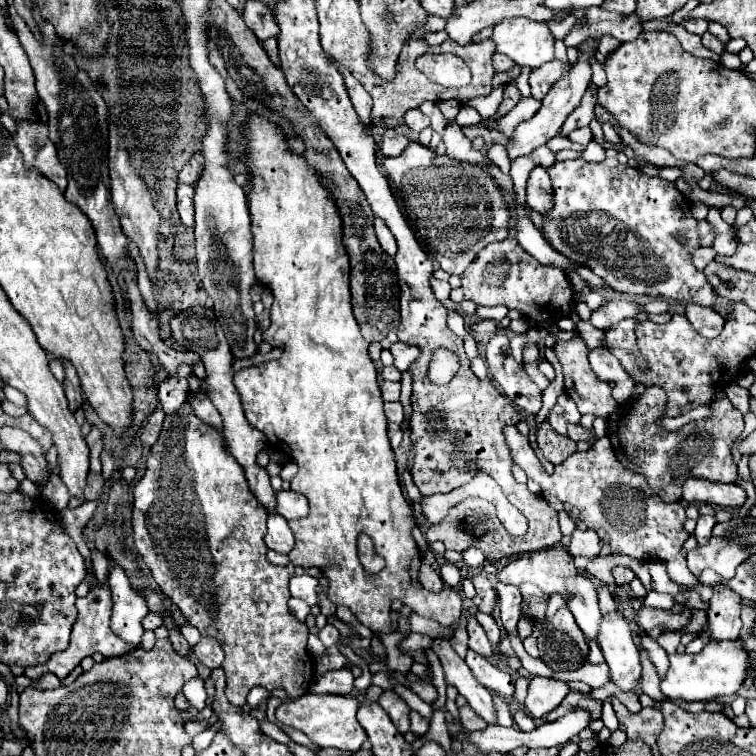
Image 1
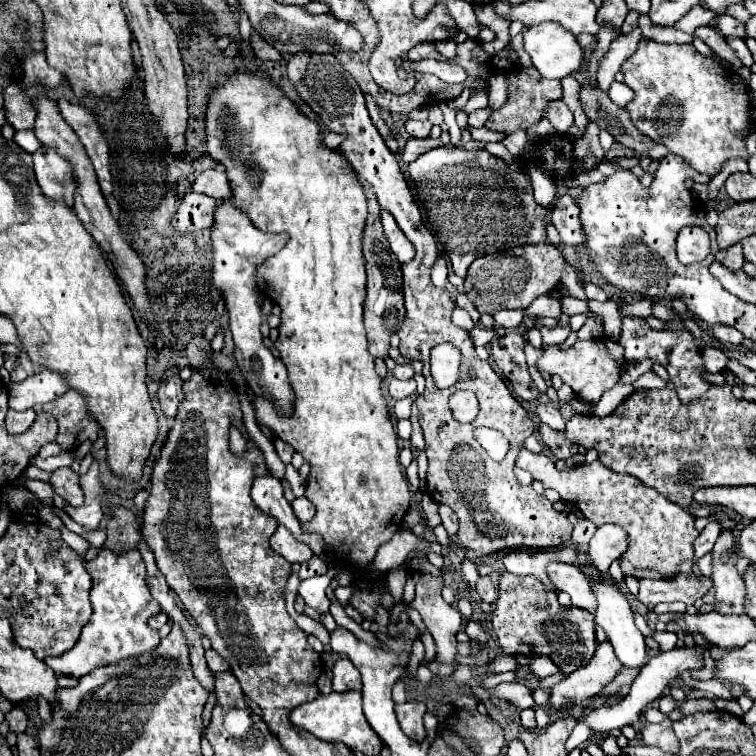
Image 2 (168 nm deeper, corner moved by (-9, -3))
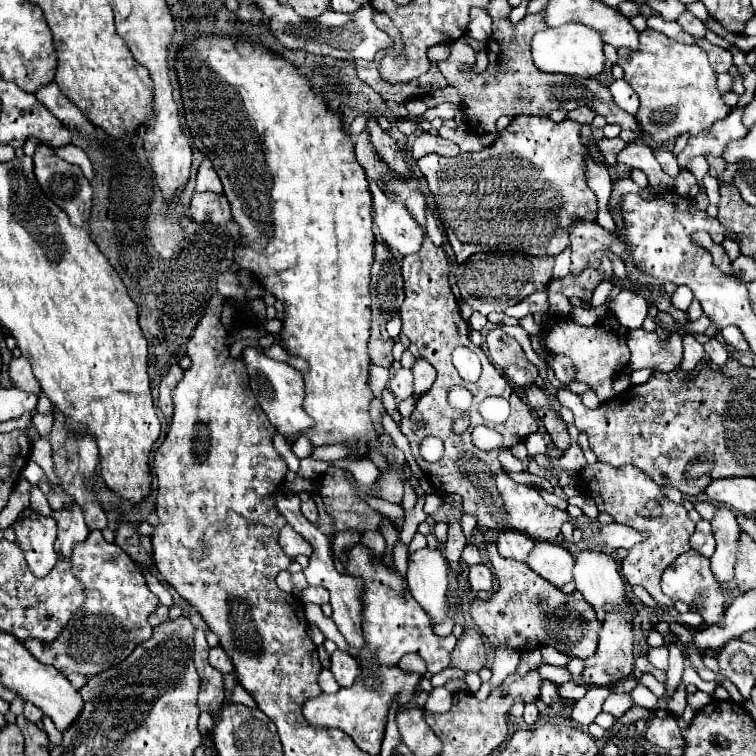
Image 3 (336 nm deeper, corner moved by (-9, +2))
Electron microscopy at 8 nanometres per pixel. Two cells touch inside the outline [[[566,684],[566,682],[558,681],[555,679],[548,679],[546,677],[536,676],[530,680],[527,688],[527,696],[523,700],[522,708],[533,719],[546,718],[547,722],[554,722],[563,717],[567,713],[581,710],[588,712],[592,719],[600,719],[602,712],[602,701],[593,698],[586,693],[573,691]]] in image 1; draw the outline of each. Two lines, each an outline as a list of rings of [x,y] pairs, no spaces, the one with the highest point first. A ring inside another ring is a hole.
[[[536,676],[530,680],[522,708],[533,719],[546,718],[570,692],[566,682]]]
[[[570,690],[566,698],[562,700],[562,703],[556,709],[553,709],[550,714],[546,715],[546,721],[557,721],[559,717],[563,717],[567,713],[575,712],[576,710],[588,712],[592,719],[600,719],[602,703],[602,701],[593,698],[589,694]]]

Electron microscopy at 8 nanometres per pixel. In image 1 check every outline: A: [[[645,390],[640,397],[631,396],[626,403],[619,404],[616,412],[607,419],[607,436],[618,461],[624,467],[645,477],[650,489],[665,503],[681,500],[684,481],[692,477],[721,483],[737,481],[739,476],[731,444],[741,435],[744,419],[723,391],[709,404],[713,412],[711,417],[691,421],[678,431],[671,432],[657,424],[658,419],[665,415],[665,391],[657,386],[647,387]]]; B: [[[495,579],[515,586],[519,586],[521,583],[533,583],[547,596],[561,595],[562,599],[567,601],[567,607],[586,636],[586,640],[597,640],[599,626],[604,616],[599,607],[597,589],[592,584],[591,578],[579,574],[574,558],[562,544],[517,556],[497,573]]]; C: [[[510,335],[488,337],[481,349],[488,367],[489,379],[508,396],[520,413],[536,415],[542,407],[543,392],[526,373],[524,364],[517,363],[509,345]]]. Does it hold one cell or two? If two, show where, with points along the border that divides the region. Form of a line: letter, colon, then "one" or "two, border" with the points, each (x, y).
A: one
B: two, border (579, 574), (571, 577), (566, 582), (566, 588), (570, 594), (567, 602)
C: one

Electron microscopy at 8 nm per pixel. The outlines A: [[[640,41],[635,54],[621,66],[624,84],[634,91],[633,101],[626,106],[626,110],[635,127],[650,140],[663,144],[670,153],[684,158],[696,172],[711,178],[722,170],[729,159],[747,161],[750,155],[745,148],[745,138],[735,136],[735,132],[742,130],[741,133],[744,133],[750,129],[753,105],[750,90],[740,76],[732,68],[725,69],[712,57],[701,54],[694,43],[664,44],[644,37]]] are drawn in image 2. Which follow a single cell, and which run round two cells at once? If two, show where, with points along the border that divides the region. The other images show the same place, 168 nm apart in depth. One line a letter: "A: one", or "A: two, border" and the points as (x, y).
A: one

